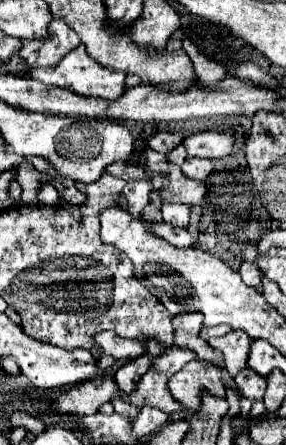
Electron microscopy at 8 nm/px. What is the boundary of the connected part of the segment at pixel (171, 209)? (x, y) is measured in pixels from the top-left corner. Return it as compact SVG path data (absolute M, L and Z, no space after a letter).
M165 204L161 208L161 212L163 212L165 222L171 224L171 226L185 228L189 223L190 206L187 206L187 204Z

